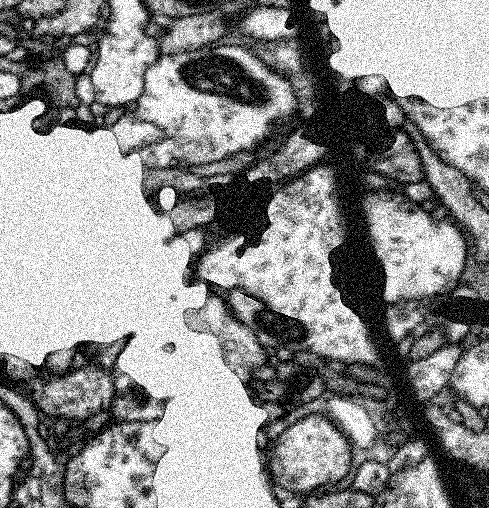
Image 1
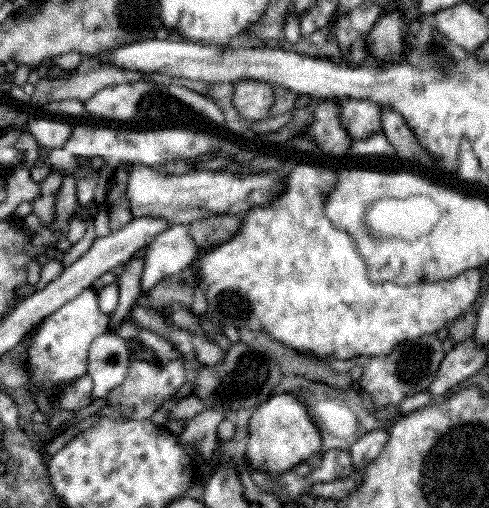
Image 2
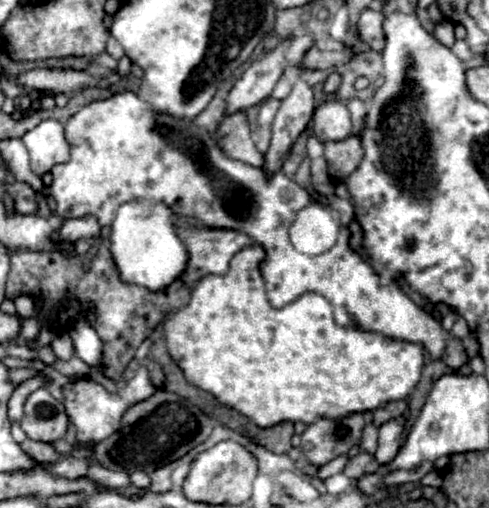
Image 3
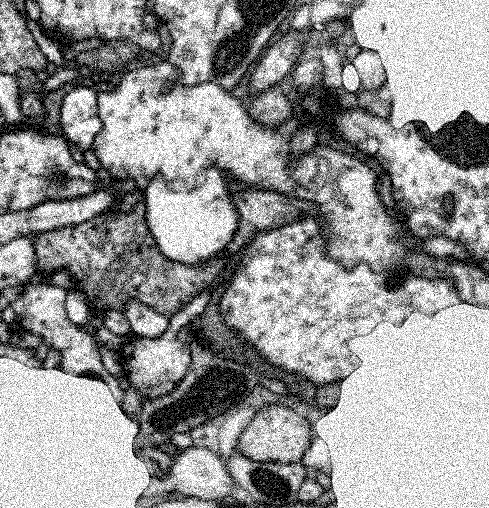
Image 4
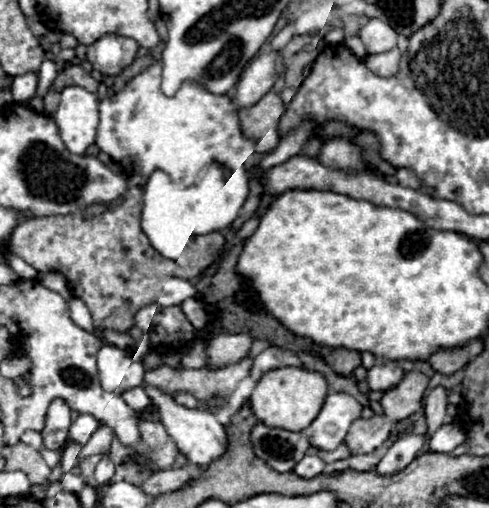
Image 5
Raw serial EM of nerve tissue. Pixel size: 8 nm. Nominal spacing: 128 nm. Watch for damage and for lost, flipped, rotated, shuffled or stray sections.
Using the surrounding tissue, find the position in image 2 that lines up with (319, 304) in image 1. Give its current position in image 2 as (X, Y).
(302, 300)

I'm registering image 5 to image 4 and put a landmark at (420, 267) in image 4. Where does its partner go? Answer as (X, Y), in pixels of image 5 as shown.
(430, 235)

